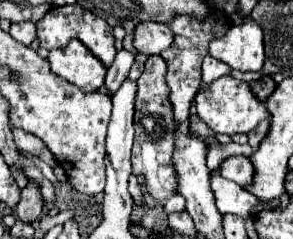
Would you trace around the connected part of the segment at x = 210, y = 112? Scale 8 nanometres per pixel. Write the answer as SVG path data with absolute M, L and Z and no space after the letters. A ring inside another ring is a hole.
M229 75L219 77L209 85L203 85L199 89L199 93L195 95L195 109L197 109L197 115L201 117L201 121L205 121L209 125L209 129L213 129L215 133L225 133L225 135L249 133L249 129L257 127L259 121L269 117L265 105L257 97L253 97L249 83L237 81Z

